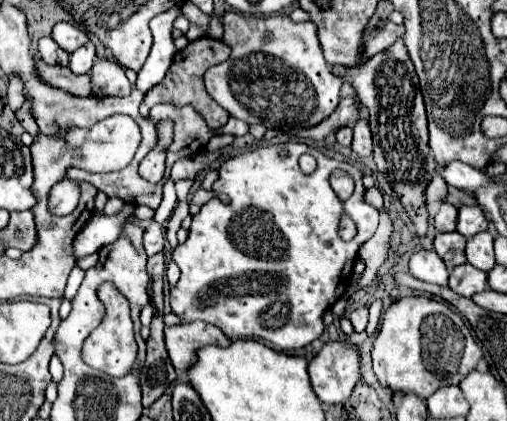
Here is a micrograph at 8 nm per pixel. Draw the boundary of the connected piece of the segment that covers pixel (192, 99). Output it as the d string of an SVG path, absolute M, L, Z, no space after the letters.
M201 37L201 39L193 41L193 43L189 43L183 51L179 51L179 53L175 55L175 61L171 63L171 67L169 67L165 79L163 79L157 87L153 87L151 91L145 93L145 107L151 109L153 105L165 103L165 101L177 103L177 105L191 103L193 107L197 107L197 111L201 111L201 115L205 117L205 121L207 121L213 129L223 127L223 125L229 121L229 113L225 113L225 109L223 109L221 105L217 105L213 99L209 99L209 93L205 91L205 83L203 83L203 73L205 73L209 67L213 67L213 65L225 61L225 59L229 57L229 53L231 53L229 45L225 45L225 43L219 41L219 39Z

